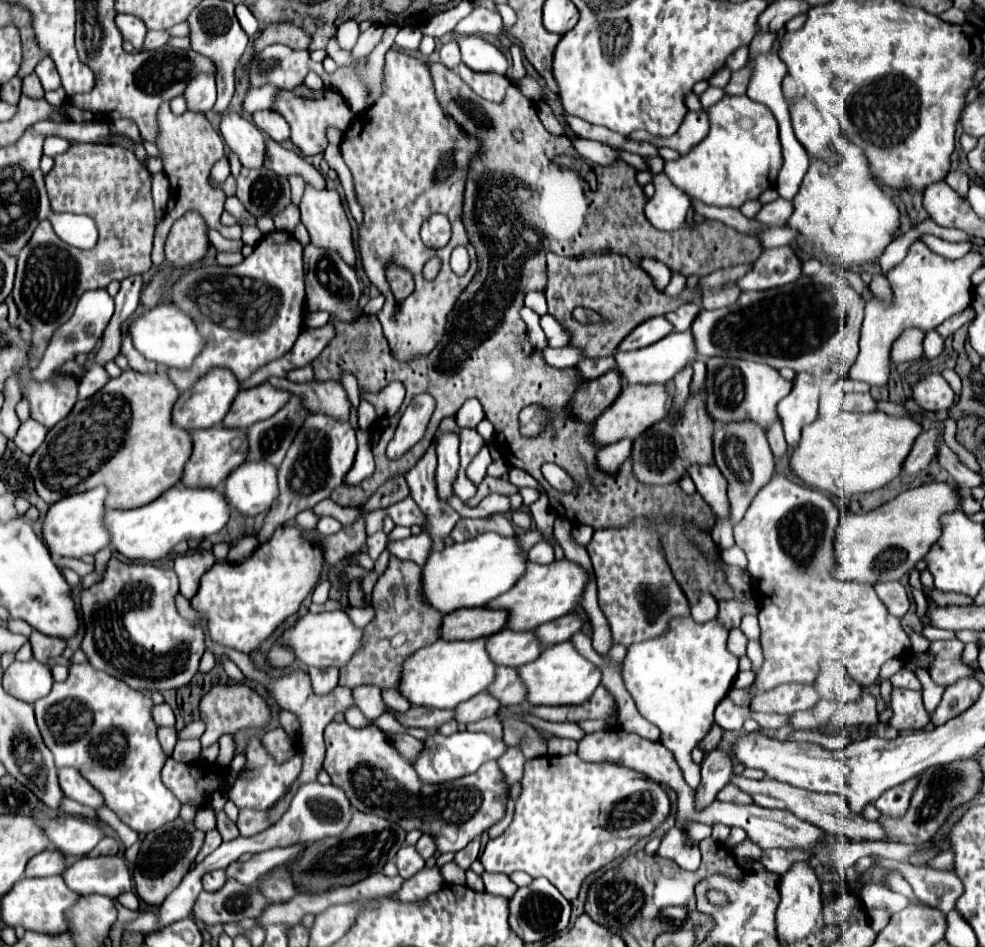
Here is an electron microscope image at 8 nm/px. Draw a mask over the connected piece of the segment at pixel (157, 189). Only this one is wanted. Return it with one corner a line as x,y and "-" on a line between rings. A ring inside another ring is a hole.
153,174
153,202
155,202
155,218
161,220
163,218
163,210
167,206
169,200
169,182
167,176
161,174

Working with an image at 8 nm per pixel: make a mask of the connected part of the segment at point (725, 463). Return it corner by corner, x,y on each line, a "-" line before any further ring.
735,422
727,426
717,424
715,434
713,434
713,452
715,452
715,464
719,466
721,474
725,476
729,484
727,496
729,496
729,506
731,506
729,508
731,524
737,524
743,518
755,494
771,480
775,472
773,454
769,450
765,432
759,430
759,426
755,426
753,422
745,422
743,426
735,426

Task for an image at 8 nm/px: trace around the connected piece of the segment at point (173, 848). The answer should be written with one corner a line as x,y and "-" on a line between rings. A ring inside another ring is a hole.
181,818
165,824
157,832
147,834
145,840
141,842
141,850
135,860
135,872
133,872
135,890
139,898
151,906
159,906
167,898
167,894
171,894
179,886
183,876
189,872
195,856
203,846
203,840
205,840
205,832
201,832
195,826
195,822
183,822

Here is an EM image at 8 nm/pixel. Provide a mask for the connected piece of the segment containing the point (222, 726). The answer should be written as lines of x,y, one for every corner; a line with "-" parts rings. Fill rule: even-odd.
231,684
231,686
215,686
207,696
201,698
201,718
207,726
201,736
201,746
207,748
215,744
223,734
233,734
243,728
261,728
269,722
271,712
269,706
261,700
261,696
251,690
247,684

